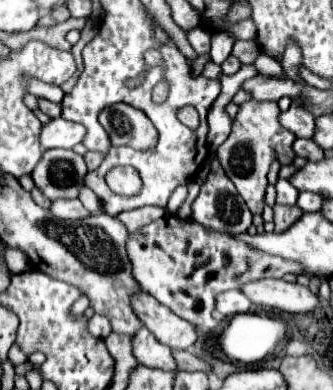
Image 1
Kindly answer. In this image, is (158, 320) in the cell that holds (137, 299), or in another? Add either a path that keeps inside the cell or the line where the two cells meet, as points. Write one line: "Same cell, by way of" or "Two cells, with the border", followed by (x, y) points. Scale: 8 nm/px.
Same cell, by way of (148, 307)

